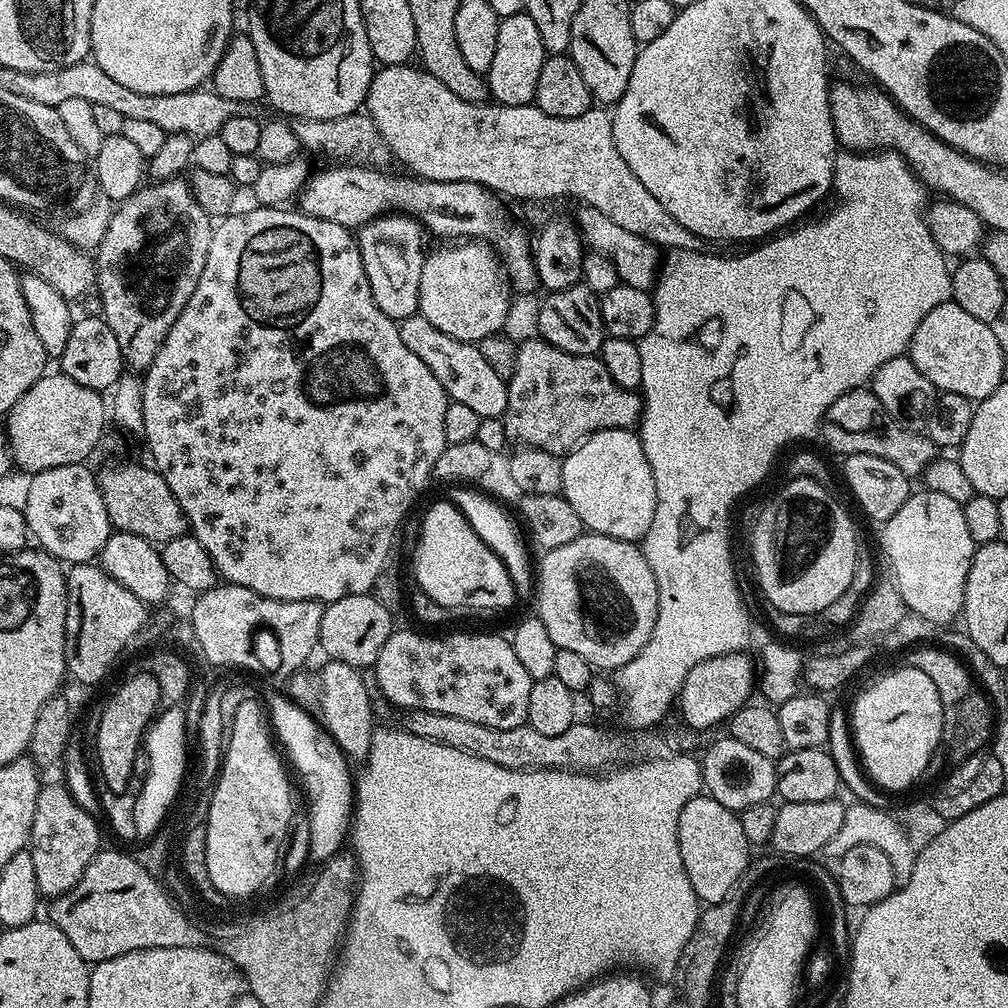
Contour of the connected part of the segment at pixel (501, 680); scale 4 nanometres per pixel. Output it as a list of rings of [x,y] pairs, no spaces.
[[[393,631],[392,637],[382,646],[374,665],[376,684],[392,704],[403,710],[434,710],[451,714],[453,718],[467,718],[469,722],[482,722],[498,730],[510,730],[528,722],[532,679],[526,674],[522,662],[512,649],[511,639],[487,636],[484,632],[456,632],[453,636],[423,636],[420,632]]]

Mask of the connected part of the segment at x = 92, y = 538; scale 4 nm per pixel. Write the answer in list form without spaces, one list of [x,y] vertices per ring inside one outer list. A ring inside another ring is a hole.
[[[87,463],[71,464],[35,473],[29,479],[32,481],[22,501],[28,530],[35,543],[57,561],[68,560],[69,565],[95,561],[114,531],[100,493],[97,473],[88,467]]]

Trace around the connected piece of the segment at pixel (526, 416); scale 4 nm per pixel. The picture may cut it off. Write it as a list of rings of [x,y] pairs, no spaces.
[[[533,338],[516,349],[516,365],[513,374],[506,380],[508,385],[508,405],[502,417],[506,426],[509,445],[525,448],[541,448],[558,457],[565,457],[583,440],[602,430],[611,428],[635,429],[644,411],[644,402],[639,391],[623,388],[610,378],[606,366],[599,355],[579,356],[570,354],[550,342]]]

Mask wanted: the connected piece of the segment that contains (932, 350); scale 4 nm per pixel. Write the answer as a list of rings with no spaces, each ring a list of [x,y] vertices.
[[[947,300],[942,306],[934,306],[934,310],[918,322],[906,354],[914,366],[930,378],[937,393],[962,394],[962,398],[979,402],[994,394],[1006,378],[1004,348],[996,337],[996,330],[993,325],[982,322],[982,318],[974,318],[974,314],[962,310],[955,300]]]

